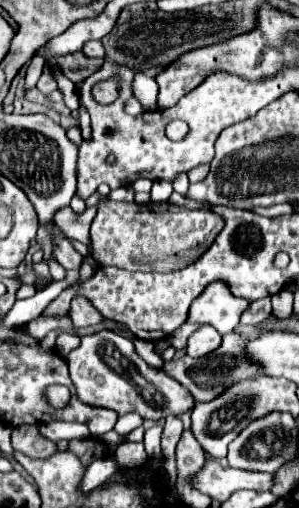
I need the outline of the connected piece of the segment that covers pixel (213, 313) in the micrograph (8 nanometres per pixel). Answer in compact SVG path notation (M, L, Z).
M216 281L214 285L208 285L208 289L200 297L196 297L196 301L192 301L186 323L212 325L214 329L218 329L218 333L226 335L238 325L240 315L246 307L248 301L232 297L228 285Z

